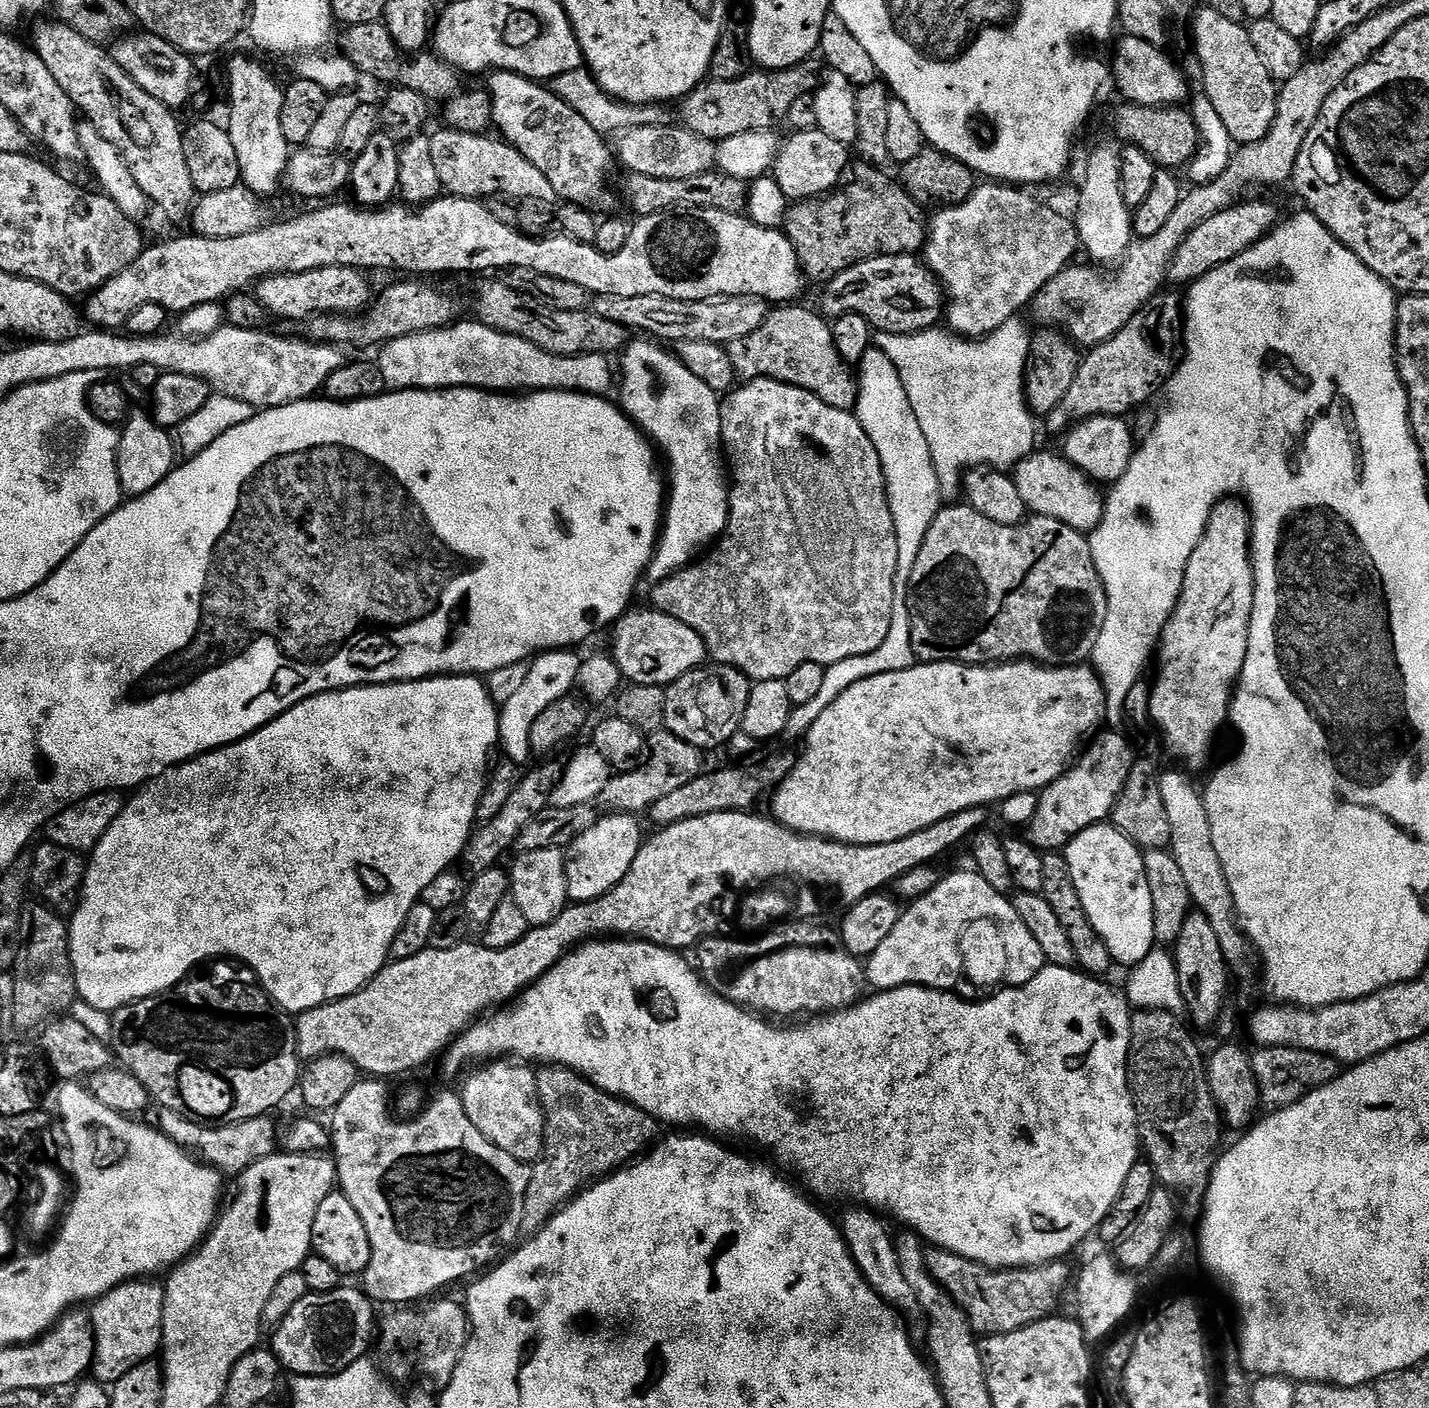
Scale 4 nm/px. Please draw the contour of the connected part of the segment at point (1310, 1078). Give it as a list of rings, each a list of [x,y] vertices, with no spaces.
[[[1257,1047],[1255,1051],[1251,1053],[1251,1058],[1254,1078],[1258,1082],[1260,1108],[1269,1113],[1280,1112],[1283,1108],[1294,1106],[1314,1090],[1334,1082],[1342,1071],[1342,1065],[1333,1056],[1324,1056],[1321,1052],[1301,1048],[1262,1047]]]

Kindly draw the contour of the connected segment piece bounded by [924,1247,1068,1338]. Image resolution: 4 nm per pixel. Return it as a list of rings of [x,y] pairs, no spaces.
[[[929,1247],[924,1253],[926,1270],[954,1298],[966,1314],[977,1337],[1010,1334],[1053,1315],[1068,1288],[1067,1263],[1040,1264],[1036,1268],[988,1268],[970,1258],[962,1258],[945,1248]]]

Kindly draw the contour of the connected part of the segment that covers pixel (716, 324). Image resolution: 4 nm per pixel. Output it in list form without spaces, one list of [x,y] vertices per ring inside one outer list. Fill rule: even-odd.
[[[606,294],[591,301],[590,311],[598,314],[598,318],[610,318],[610,322],[618,322],[626,330],[647,334],[660,342],[672,340],[673,345],[682,342],[714,342],[727,346],[738,342],[738,338],[746,338],[746,334],[754,334],[754,330],[758,330],[758,326],[762,326],[768,317],[770,308],[765,301],[757,300],[755,296],[729,296],[686,302],[650,294],[638,294],[634,298]]]

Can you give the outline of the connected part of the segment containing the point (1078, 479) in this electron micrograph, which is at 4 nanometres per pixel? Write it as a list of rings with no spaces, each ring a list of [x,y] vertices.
[[[1033,451],[1014,469],[1018,494],[1022,496],[1025,509],[1038,516],[1066,522],[1066,526],[1079,532],[1091,534],[1104,517],[1105,497],[1100,496],[1100,490],[1063,455],[1040,451]]]

